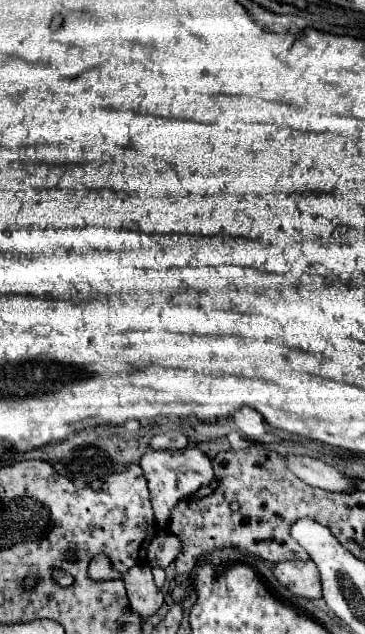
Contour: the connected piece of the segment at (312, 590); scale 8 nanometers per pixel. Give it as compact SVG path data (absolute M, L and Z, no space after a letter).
M285 561L277 563L273 569L275 577L281 585L285 585L293 595L307 597L307 599L321 599L321 581L319 571L313 561Z

